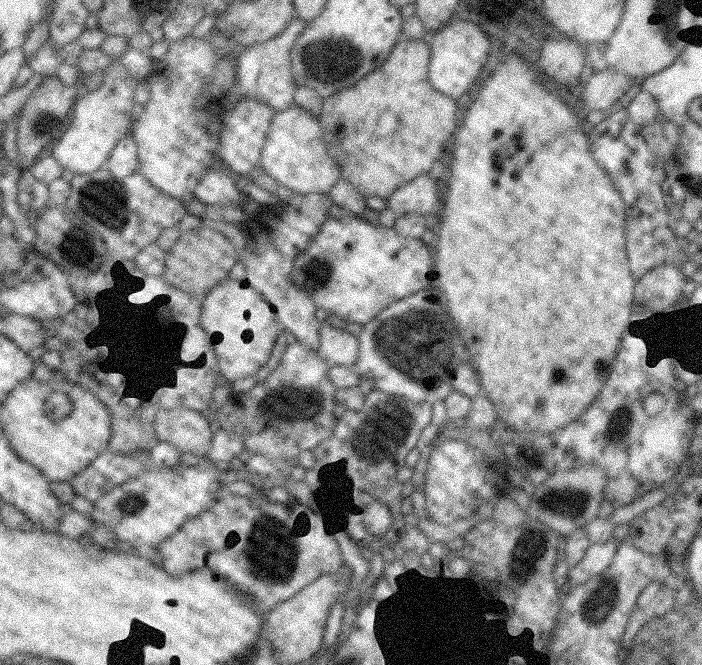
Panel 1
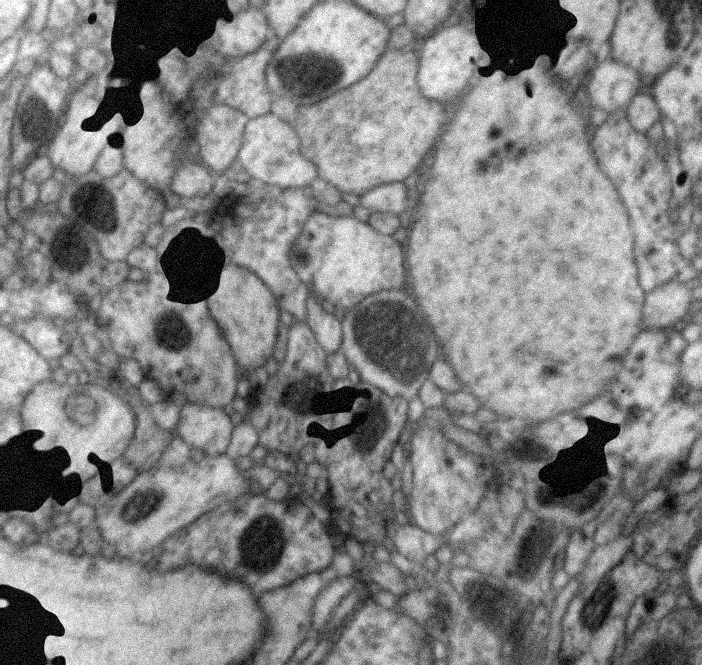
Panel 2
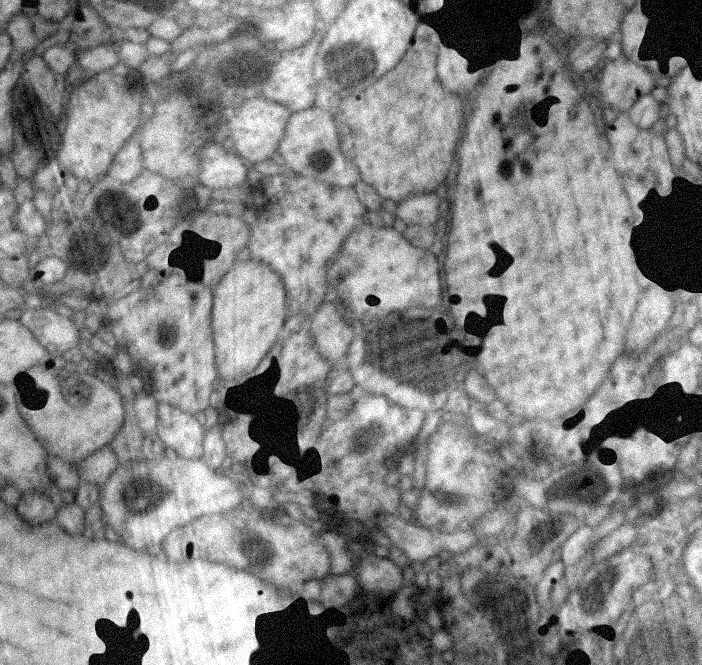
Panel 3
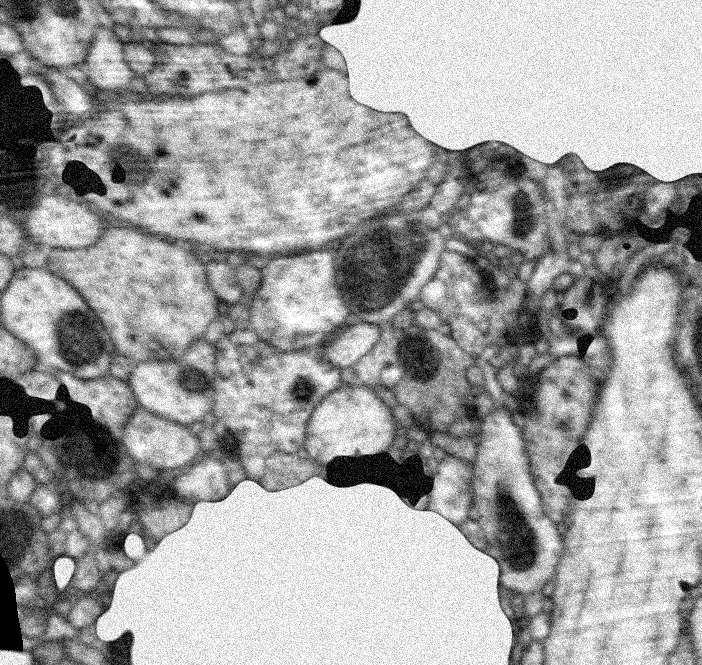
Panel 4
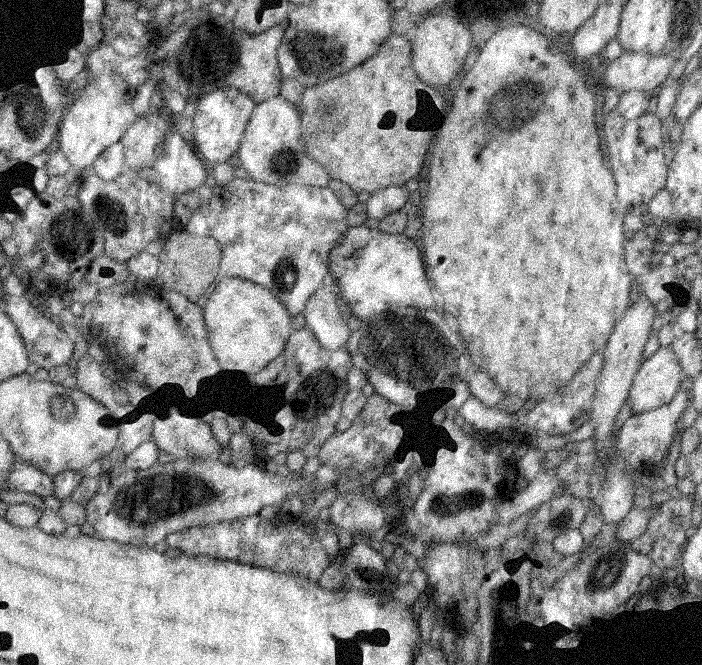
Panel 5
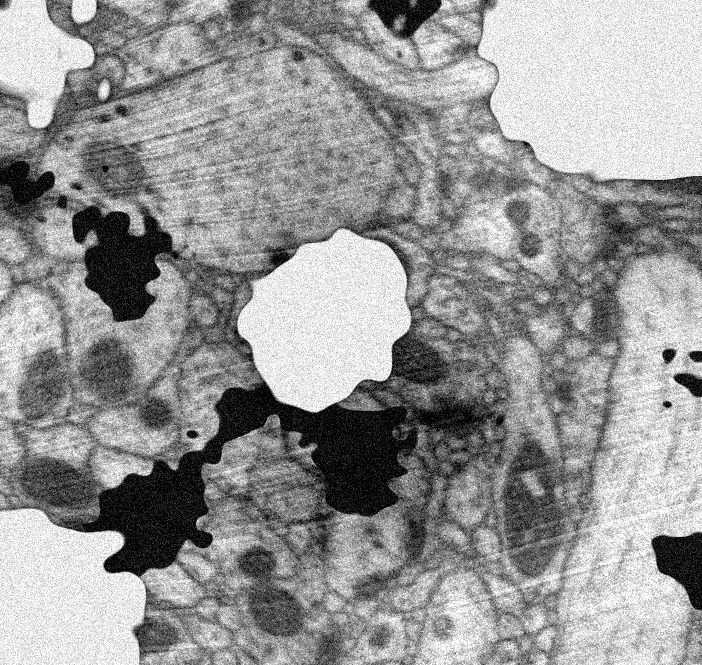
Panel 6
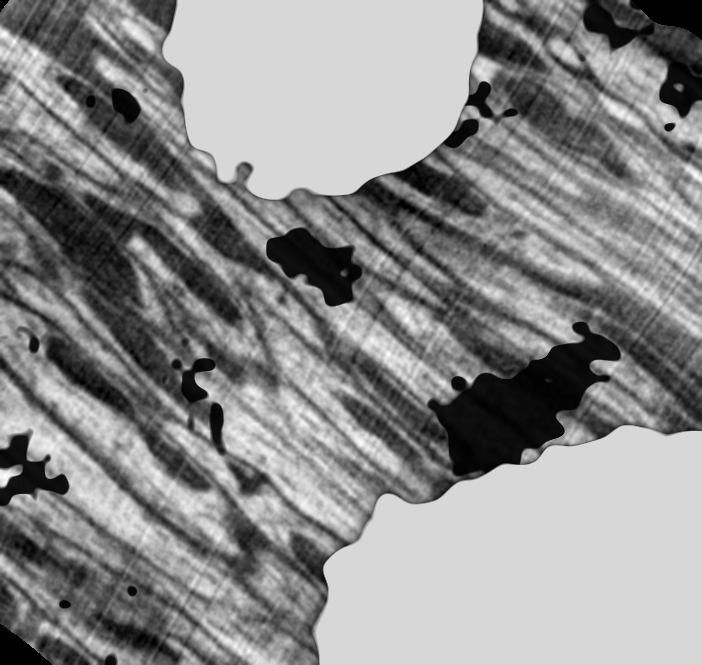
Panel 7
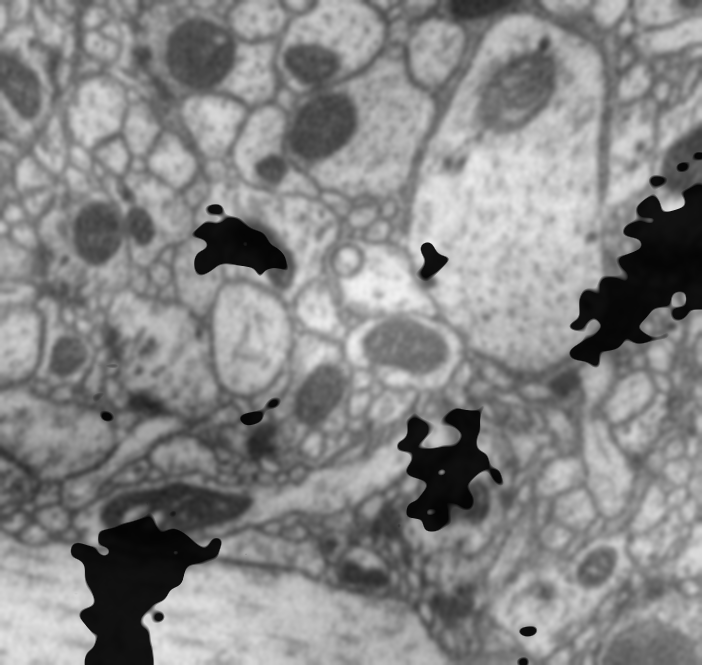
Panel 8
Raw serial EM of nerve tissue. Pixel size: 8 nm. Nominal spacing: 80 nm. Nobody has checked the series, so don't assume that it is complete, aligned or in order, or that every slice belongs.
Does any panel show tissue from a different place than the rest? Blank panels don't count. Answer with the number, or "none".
7

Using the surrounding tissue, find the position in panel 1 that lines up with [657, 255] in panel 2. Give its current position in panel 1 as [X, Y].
[647, 242]

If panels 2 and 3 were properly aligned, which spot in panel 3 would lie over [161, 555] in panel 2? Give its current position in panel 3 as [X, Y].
[168, 551]

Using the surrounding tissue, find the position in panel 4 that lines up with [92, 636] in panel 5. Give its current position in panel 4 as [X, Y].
[646, 588]

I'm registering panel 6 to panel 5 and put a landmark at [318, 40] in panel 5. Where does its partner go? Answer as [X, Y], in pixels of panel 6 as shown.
[31, 382]

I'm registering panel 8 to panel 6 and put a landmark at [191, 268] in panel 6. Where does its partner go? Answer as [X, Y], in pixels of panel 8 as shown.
[409, 198]

